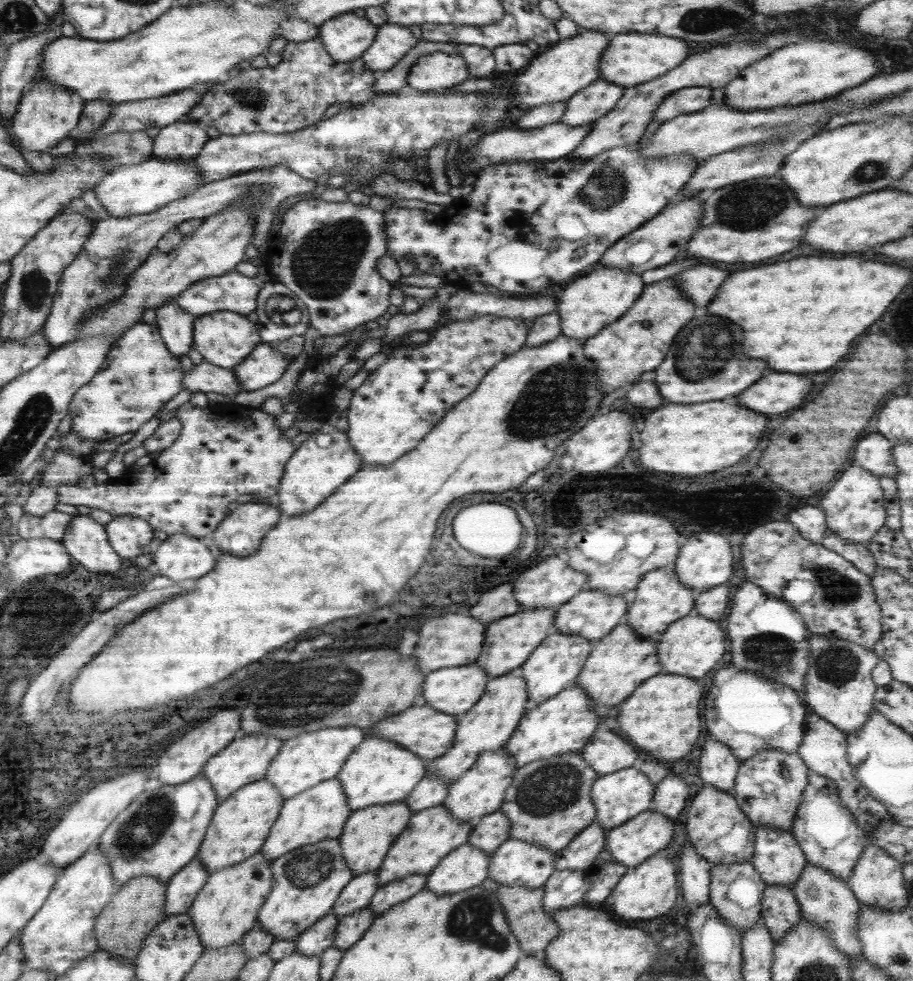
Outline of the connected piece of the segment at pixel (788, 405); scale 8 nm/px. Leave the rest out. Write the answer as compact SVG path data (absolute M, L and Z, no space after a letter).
M769 370L737 396L737 404L761 414L781 414L797 408L811 392L811 382L799 374Z

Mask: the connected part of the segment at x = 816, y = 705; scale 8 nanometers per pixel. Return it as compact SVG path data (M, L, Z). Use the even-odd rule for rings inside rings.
M810 633L806 639L809 649L808 667L803 682L806 696L803 702L813 712L845 735L857 732L872 711L876 685L870 677L878 658L872 650L841 640L836 636Z

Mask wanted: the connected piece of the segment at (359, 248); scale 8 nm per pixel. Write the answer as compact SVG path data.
M319 198L301 199L284 210L280 226L279 231L275 235L271 235L266 241L268 246L267 250L262 254L263 265L271 281L282 284L289 290L293 298L297 298L303 303L308 314L309 326L315 328L320 336L343 334L343 332L350 331L356 326L369 322L369 320L376 320L378 316L381 316L387 310L387 307L390 305L389 301L387 301L387 295L393 285L388 280L381 278L375 269L377 258L386 254L386 229L383 211L373 211L369 205L353 205L348 200L335 203L325 202Z

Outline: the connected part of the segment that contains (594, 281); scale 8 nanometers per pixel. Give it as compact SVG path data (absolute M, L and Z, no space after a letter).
M599 265L585 276L579 276L556 292L555 313L559 317L561 335L582 340L593 336L601 327L617 320L641 294L644 284L637 273Z

